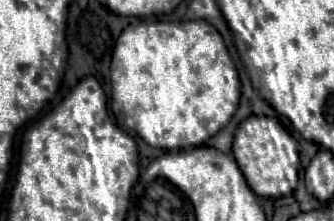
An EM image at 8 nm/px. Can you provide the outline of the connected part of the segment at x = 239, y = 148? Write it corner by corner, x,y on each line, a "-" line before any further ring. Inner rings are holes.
250,116
246,118
234,136
232,154
242,170
248,186
262,198
282,198
296,189
300,158
295,138
276,118
267,116

